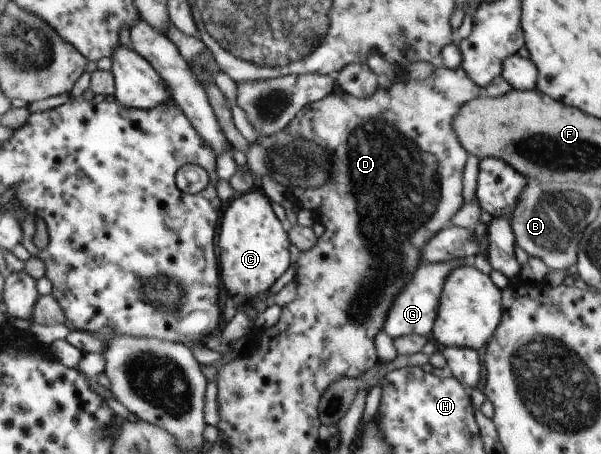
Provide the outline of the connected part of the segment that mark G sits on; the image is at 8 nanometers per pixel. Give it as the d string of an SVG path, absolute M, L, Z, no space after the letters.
M453 258L453 260L439 263L421 262L413 273L412 279L409 280L404 288L401 288L400 292L397 292L397 296L395 296L395 300L393 300L393 304L391 304L391 308L387 310L382 326L383 330L385 330L385 334L392 339L403 335L427 337L428 333L432 330L435 320L439 296L441 296L441 291L443 290L445 276L447 276L453 268L463 266L463 264L467 263L467 260L461 260L461 258Z

